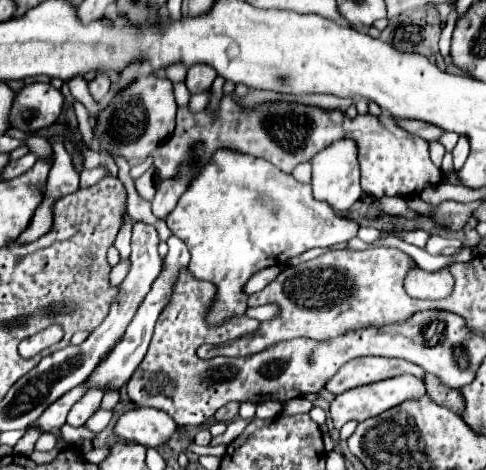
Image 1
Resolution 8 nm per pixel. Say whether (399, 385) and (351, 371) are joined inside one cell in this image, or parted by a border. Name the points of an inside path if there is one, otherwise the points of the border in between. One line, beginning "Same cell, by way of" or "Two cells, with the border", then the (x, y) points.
Two cells, with the border (336, 395), (358, 386), (368, 385), (402, 374), (411, 374), (419, 379), (423, 379)

